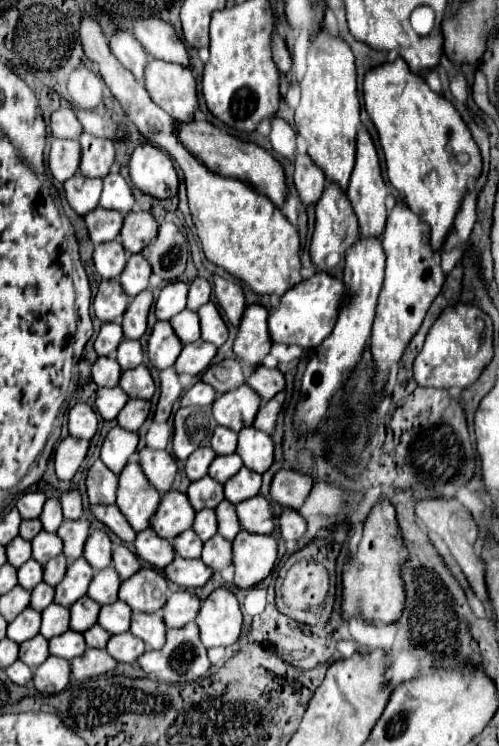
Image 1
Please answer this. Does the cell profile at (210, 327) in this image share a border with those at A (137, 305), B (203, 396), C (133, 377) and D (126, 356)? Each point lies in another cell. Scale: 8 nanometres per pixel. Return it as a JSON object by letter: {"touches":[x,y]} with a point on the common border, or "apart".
{"A":"apart","B":"apart","C":"apart","D":"apart"}

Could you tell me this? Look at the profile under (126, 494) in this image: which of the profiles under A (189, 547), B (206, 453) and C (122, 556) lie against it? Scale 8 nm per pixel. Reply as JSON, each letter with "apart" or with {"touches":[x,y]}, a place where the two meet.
{"A":"apart","B":"apart","C":"apart"}

